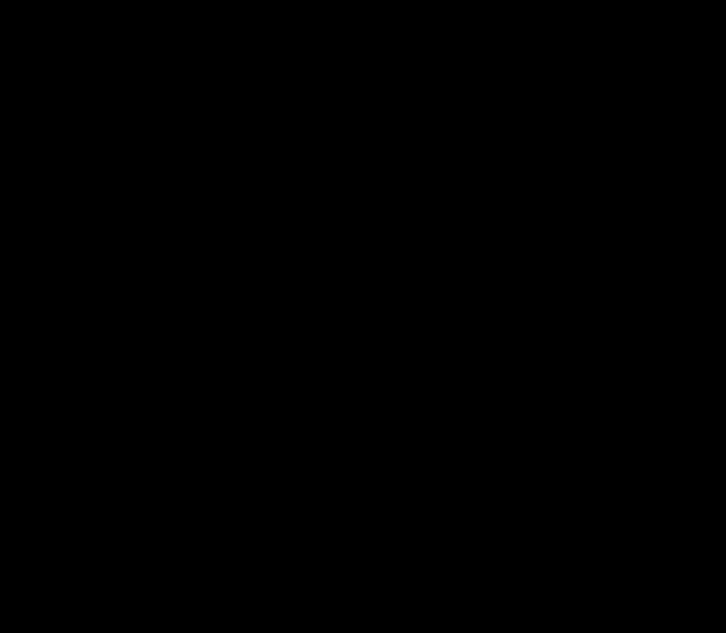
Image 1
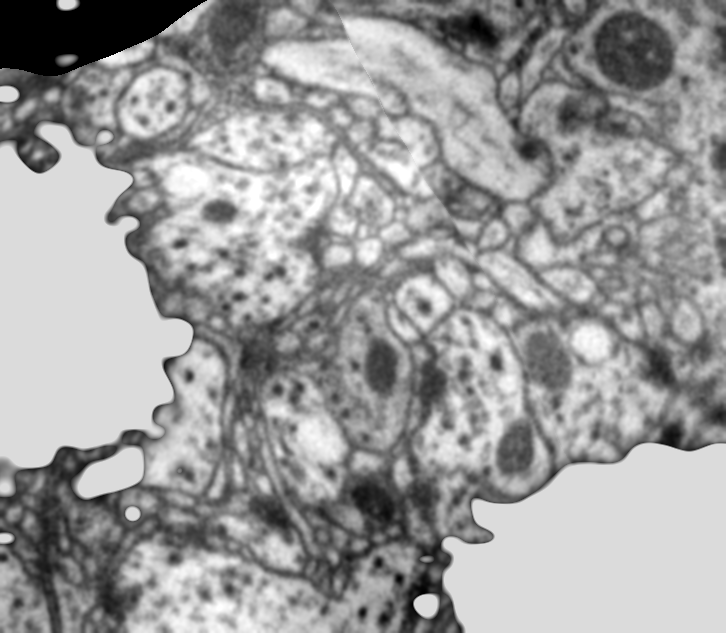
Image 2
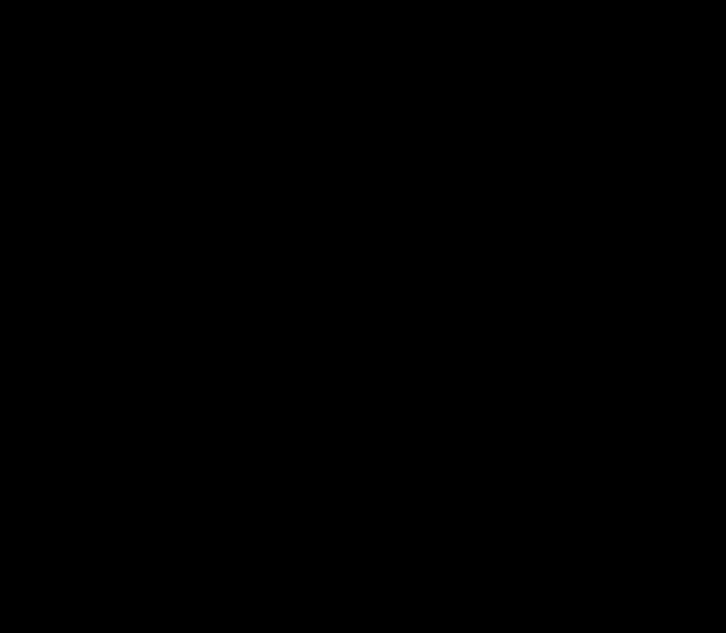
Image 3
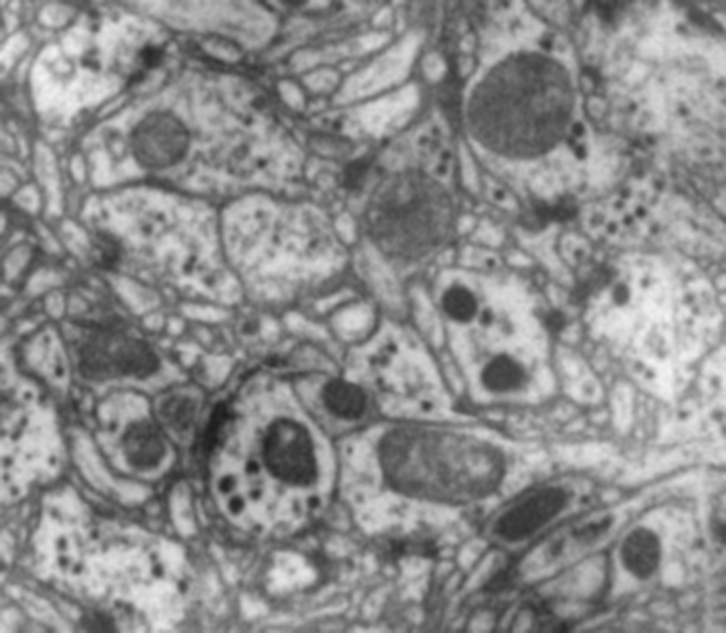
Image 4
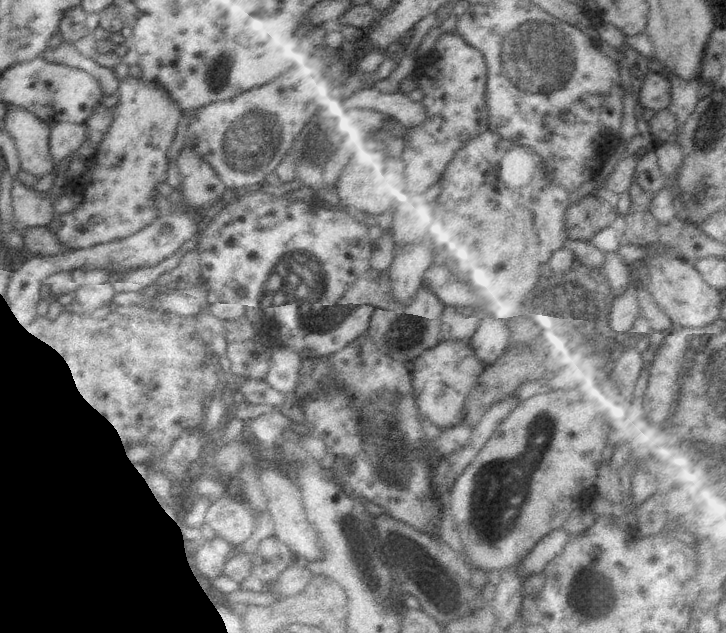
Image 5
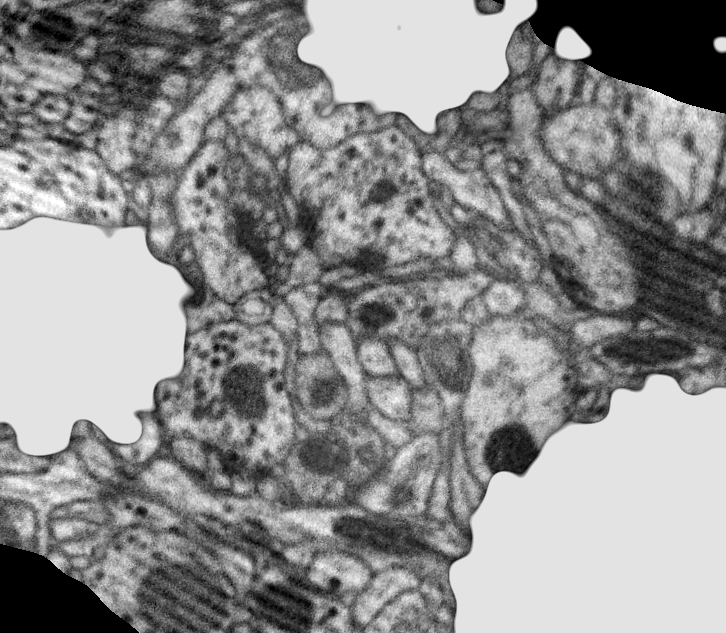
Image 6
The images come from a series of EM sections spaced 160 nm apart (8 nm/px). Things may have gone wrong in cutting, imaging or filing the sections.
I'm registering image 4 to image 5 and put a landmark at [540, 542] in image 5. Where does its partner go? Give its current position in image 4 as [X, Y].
[572, 362]

